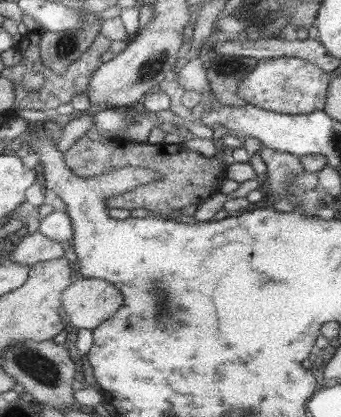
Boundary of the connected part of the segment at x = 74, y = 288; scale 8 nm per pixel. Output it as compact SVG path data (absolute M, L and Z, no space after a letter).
M81 278L74 280L62 296L63 309L77 329L98 329L125 304L120 289L106 280Z

